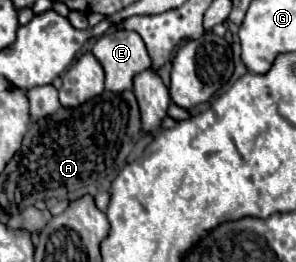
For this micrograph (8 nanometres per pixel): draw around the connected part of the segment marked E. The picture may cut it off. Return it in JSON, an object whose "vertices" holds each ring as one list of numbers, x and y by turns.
{"vertices":[[110,30,96,40,92,54,106,74,108,92,124,92,134,88,134,76,150,66,150,56,136,32]]}

